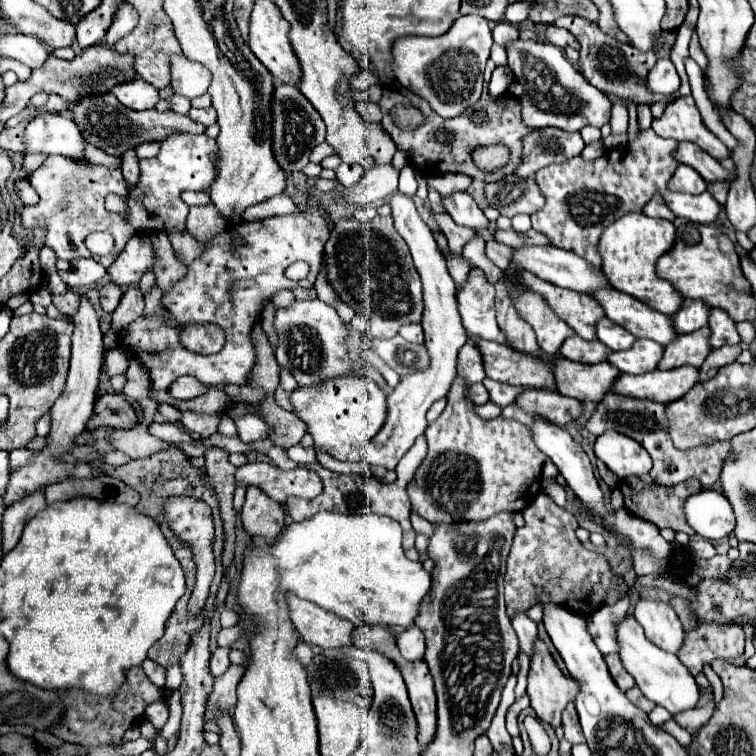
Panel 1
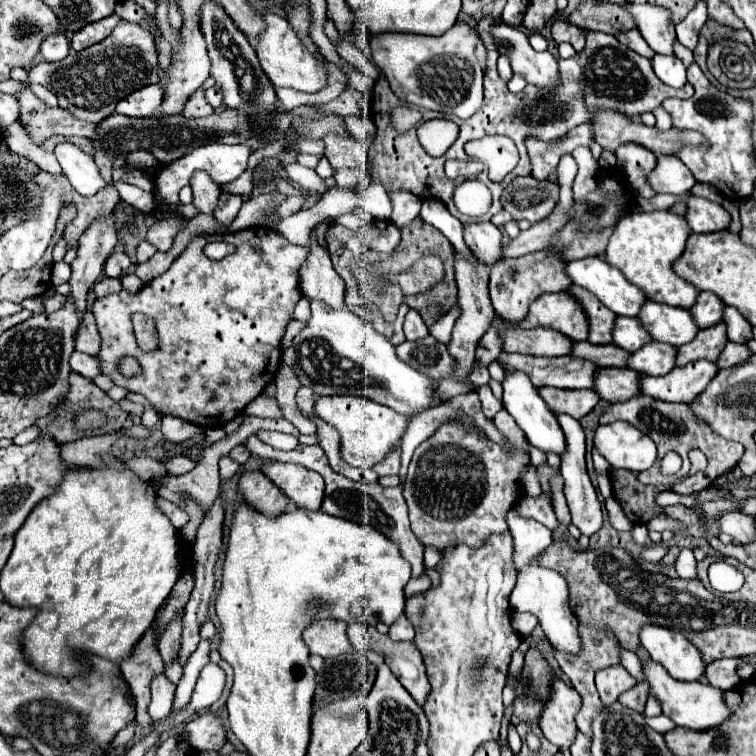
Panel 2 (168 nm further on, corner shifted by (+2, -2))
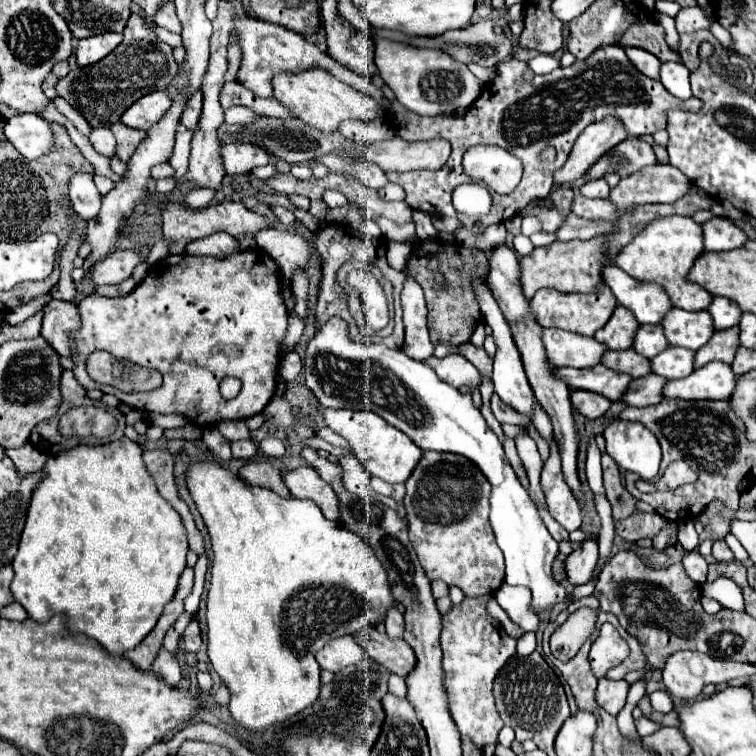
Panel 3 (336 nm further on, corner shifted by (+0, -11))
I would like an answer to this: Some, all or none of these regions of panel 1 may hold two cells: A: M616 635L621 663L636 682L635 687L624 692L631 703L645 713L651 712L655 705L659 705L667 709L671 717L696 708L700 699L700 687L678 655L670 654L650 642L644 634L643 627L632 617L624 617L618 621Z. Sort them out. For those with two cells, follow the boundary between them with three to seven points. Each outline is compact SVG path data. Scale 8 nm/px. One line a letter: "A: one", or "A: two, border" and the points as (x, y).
A: two, border (637, 685), (638, 689), (656, 704)

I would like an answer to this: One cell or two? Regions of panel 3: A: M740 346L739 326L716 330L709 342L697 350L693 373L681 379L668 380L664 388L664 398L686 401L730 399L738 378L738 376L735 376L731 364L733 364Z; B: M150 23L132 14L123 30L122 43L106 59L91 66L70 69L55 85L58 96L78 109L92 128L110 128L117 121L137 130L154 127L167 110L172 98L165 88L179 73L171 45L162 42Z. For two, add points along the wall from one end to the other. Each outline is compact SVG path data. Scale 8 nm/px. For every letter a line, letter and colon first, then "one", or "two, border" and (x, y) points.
A: two, border (730, 364), (721, 360), (711, 360), (694, 369)
B: two, border (164, 89), (153, 90), (139, 98), (120, 116), (120, 120)

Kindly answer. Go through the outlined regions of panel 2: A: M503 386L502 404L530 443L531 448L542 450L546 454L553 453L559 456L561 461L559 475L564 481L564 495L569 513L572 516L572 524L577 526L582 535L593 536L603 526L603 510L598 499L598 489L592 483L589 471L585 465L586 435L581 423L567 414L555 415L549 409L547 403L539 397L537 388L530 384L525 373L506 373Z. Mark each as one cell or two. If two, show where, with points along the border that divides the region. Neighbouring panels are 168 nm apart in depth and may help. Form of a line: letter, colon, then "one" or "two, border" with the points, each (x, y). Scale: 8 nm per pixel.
A: two, border (557, 415), (556, 419), (564, 433), (567, 447), (565, 453), (560, 458)

